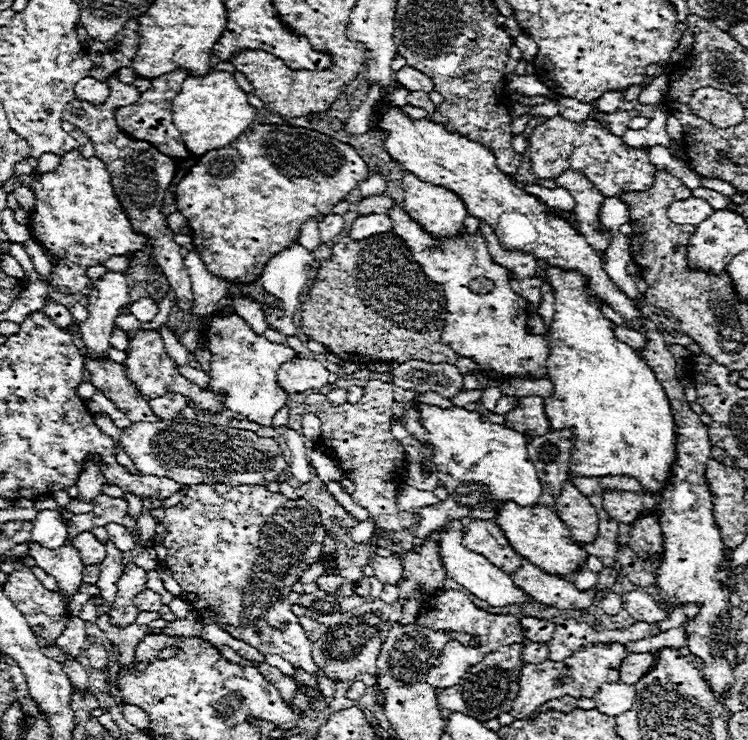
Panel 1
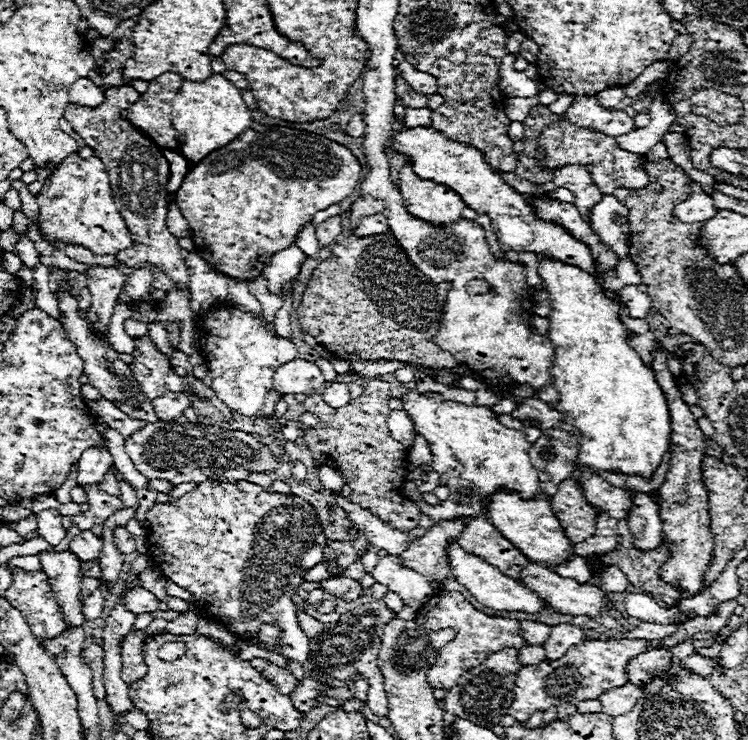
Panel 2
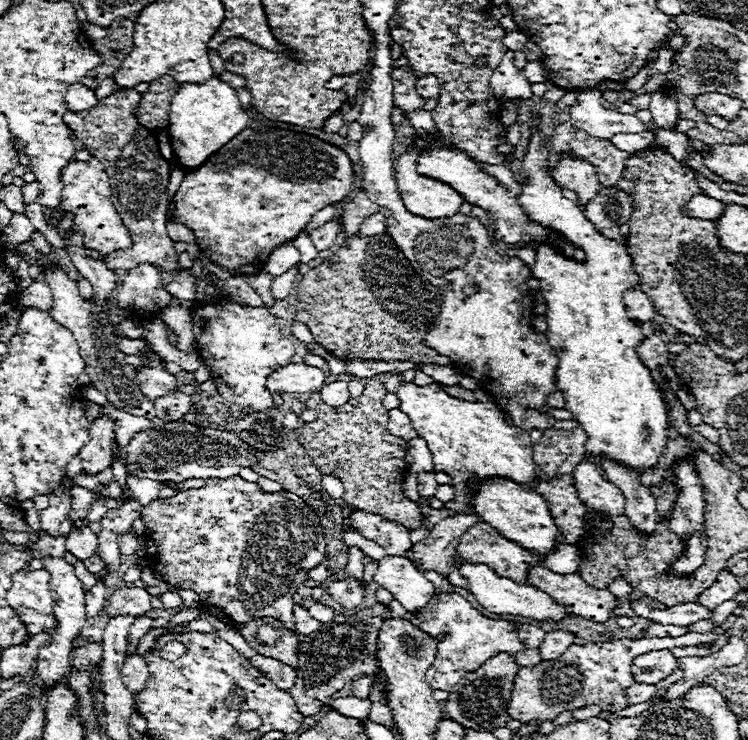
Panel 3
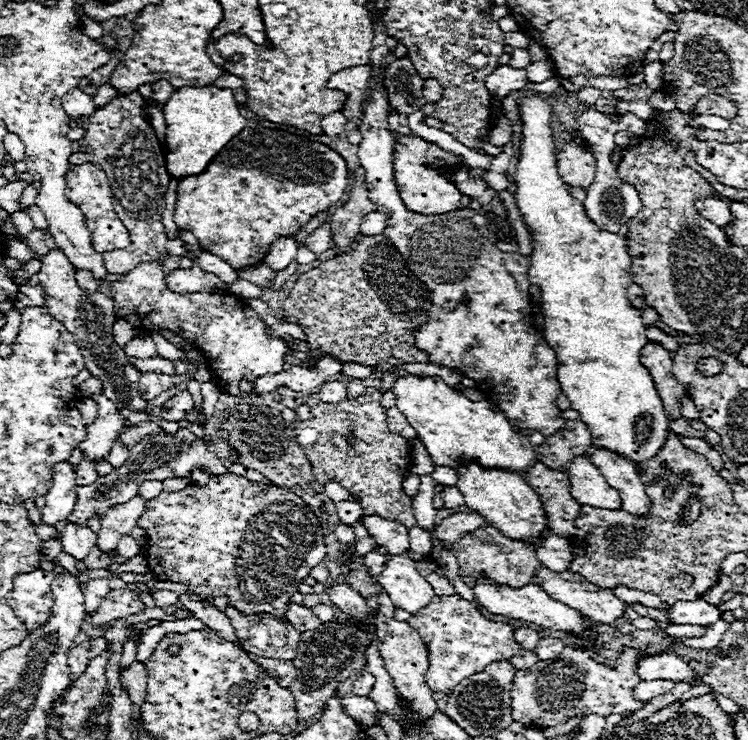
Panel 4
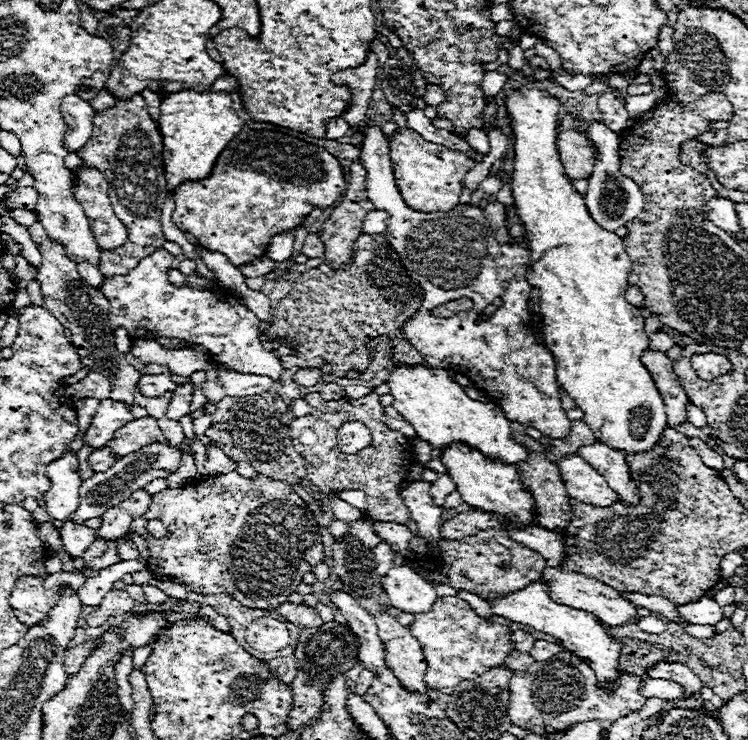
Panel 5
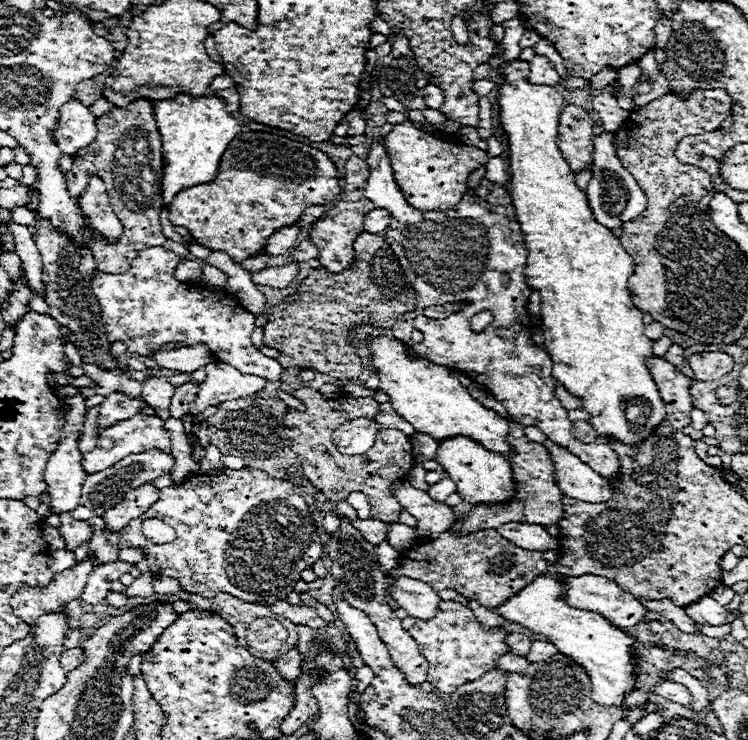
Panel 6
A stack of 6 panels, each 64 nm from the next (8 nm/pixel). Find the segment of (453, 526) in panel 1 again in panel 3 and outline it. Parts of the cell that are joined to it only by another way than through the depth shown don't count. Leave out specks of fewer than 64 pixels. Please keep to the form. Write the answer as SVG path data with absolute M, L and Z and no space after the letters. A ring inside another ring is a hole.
M460 564L460 574L468 580L470 592L474 594L474 598L488 610L494 614L512 614L512 616L524 616L524 618L534 618L534 620L552 620L552 622L560 622L566 616L570 616L566 612L566 608L558 602L554 602L546 592L528 586L528 584L516 584L508 578L498 578L488 566L476 566L476 564Z

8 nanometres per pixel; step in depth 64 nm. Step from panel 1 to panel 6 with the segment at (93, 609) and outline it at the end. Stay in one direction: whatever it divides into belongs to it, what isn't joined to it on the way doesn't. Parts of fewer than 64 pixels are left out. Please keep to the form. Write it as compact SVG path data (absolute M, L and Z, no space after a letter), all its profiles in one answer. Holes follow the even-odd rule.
M106 562L106 564L98 564L94 566L94 570L88 576L88 582L80 594L80 598L88 604L100 604L108 592L112 590L110 584L114 580L118 580L122 574L126 574L132 568L132 564L128 562Z

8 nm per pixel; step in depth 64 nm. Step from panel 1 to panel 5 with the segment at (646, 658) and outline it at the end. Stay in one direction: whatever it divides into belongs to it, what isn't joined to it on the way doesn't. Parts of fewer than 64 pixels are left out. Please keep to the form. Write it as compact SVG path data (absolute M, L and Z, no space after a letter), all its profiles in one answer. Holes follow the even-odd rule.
M678 662L656 664L652 670L648 670L648 676L650 678L672 678L674 682L680 682L688 694L698 694L704 688L704 684L698 680L698 676L692 670Z

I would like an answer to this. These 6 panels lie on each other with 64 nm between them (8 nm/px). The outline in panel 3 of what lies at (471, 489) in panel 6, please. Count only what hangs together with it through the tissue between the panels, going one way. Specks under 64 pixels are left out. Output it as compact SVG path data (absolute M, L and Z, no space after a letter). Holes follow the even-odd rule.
M494 476L494 478L482 480L472 498L472 504L474 504L474 512L484 522L488 522L490 526L496 526L496 530L500 530L500 534L504 534L506 538L516 538L520 546L528 546L534 554L548 554L558 542L560 534L552 524L552 516L548 512L544 498L534 490L516 484L510 478Z

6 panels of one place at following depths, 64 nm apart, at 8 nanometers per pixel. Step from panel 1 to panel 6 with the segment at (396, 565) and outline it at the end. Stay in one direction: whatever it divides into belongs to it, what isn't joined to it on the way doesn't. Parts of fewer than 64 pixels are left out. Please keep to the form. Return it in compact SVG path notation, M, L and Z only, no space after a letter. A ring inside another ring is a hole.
M400 576L390 584L390 598L418 620L432 620L438 612L438 594L420 580Z

